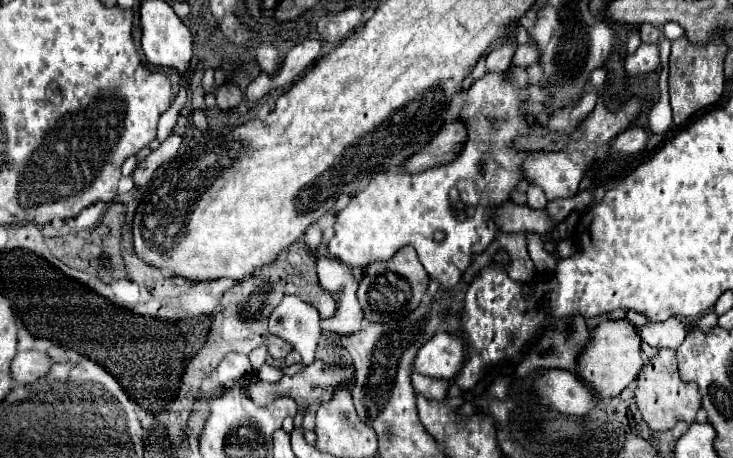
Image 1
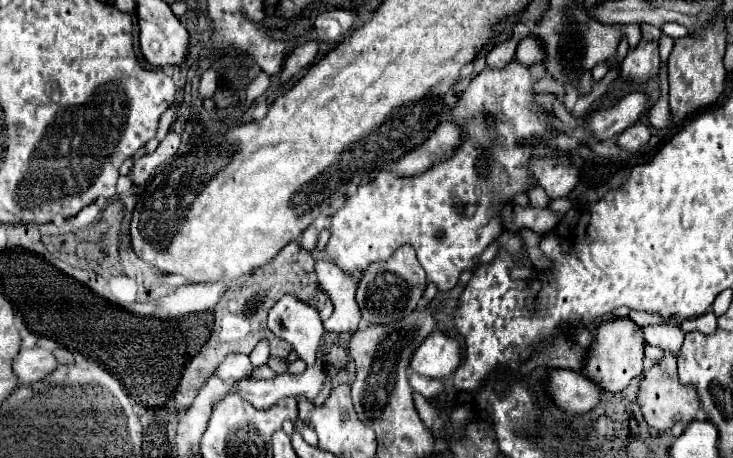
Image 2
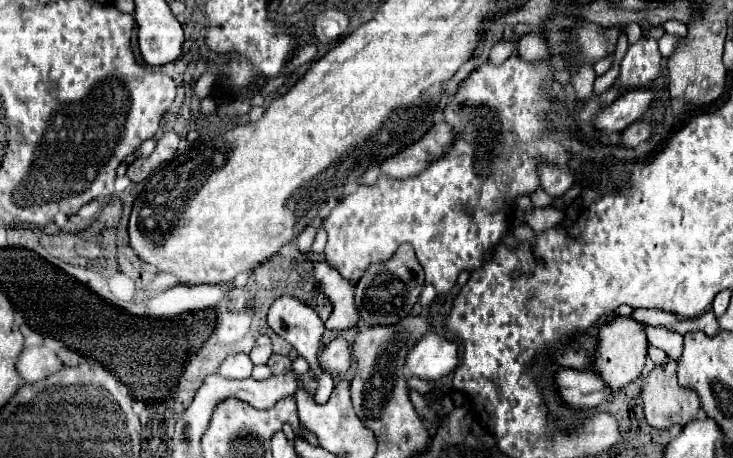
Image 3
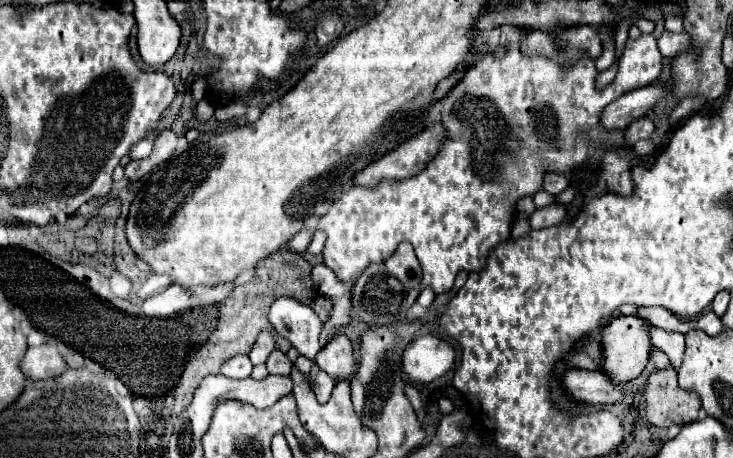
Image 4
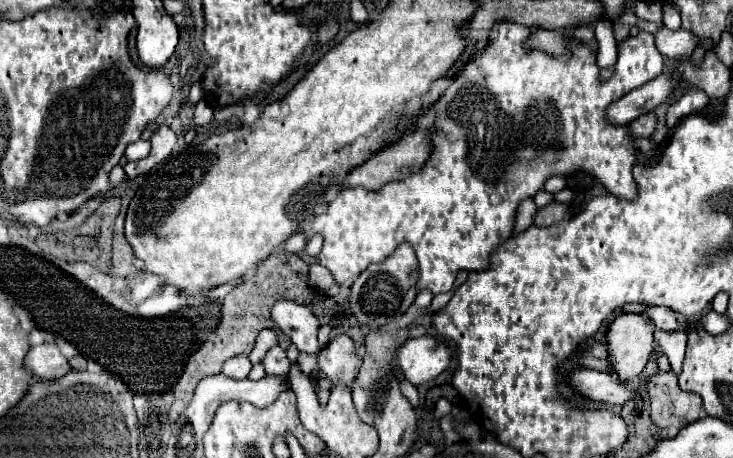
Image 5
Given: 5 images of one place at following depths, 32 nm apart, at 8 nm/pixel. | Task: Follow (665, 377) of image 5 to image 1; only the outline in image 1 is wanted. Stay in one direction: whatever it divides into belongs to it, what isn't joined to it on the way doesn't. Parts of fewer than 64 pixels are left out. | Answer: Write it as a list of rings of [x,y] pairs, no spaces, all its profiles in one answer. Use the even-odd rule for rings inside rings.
[[[660,348],[658,354],[648,364],[642,366],[642,370],[638,374],[638,384],[634,390],[634,402],[636,402],[644,422],[656,432],[672,430],[674,424],[680,420],[692,424],[696,418],[696,412],[702,406],[696,384],[680,380],[678,366],[676,366],[676,352],[668,350],[668,348]]]

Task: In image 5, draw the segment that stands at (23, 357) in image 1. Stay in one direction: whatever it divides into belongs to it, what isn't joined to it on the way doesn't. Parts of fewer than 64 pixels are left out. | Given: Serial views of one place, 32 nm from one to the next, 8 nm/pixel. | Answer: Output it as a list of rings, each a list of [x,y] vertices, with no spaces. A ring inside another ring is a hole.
[[[56,344],[32,346],[24,358],[24,368],[40,380],[54,380],[70,370],[68,358],[58,350]]]

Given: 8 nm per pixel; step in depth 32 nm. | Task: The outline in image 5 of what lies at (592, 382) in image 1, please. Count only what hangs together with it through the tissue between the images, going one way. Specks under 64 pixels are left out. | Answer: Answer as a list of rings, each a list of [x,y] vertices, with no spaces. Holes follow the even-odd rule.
[[[620,314],[606,332],[608,360],[620,380],[636,378],[654,352],[654,324],[642,314]]]

